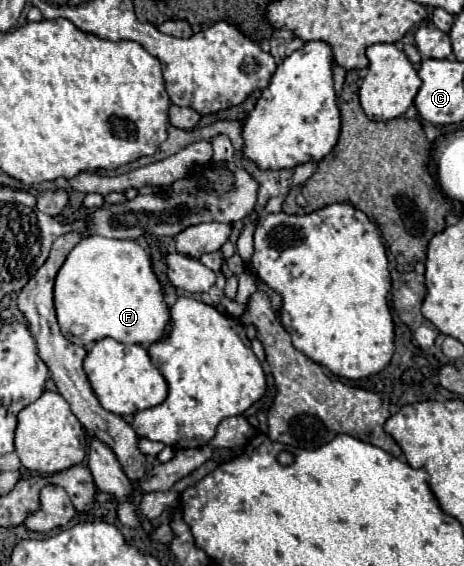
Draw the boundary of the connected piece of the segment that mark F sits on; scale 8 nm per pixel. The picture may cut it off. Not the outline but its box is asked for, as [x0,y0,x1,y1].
[54,235,170,347]

